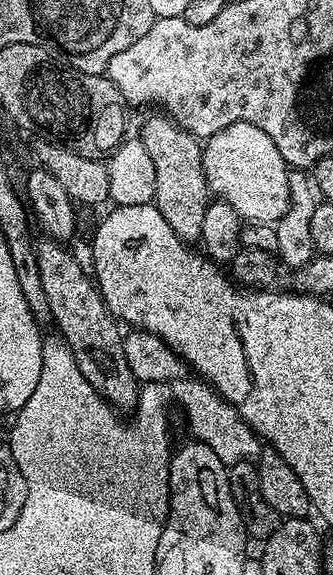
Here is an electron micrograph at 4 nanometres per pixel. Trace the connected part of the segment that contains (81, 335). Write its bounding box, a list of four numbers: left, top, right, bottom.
[35,237,141,412]

